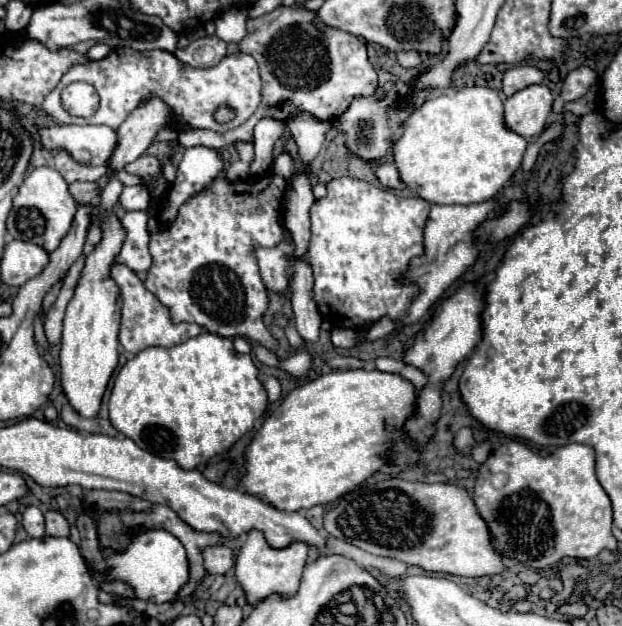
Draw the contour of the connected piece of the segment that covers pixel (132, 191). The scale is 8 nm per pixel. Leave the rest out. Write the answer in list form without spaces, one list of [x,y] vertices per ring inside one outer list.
[[[130,186],[124,188],[120,194],[120,204],[126,212],[132,210],[146,210],[150,206],[150,192],[144,186]]]

